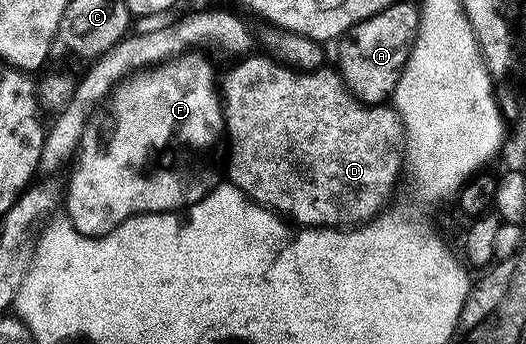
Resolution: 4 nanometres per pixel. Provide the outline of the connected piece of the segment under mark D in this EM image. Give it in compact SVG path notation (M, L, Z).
M246 56L234 71L231 72L220 86L220 93L224 99L226 112L226 127L228 146L230 142L230 178L229 181L240 192L244 192L260 206L281 214L287 222L298 228L313 228L316 230L341 230L343 228L357 228L367 222L373 222L379 214L391 205L394 198L394 189L398 181L403 181L406 170L406 130L397 110L389 105L366 106L357 96L346 87L346 81L334 68L323 68L303 72L293 69L273 57L250 58Z

